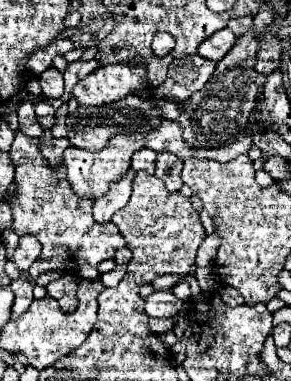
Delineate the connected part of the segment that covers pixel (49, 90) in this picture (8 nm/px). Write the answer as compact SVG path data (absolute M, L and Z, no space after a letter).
M47 68L41 76L39 82L43 86L43 94L49 98L61 98L63 96L63 74L57 72L55 68Z

